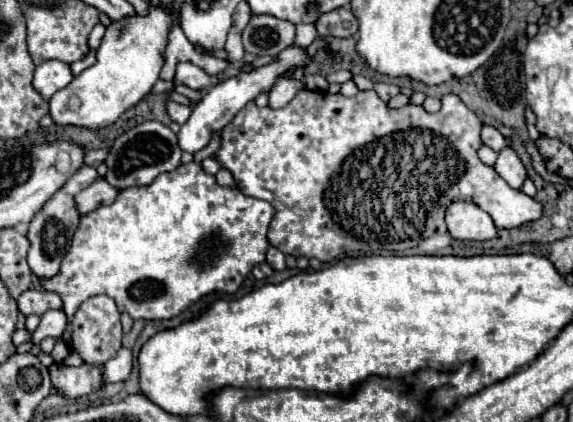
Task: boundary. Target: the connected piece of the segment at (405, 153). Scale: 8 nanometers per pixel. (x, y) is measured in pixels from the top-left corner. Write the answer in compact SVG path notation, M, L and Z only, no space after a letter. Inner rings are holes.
M301 89L283 109L259 109L253 101L247 103L229 127L223 129L223 145L215 157L233 173L237 185L241 185L241 193L265 199L275 207L275 217L269 227L271 245L277 245L277 249L293 257L303 255L307 259L317 257L319 261L333 261L345 253L357 251L357 245L345 241L345 237L357 239L369 253L417 247L419 241L445 233L445 209L459 199L479 205L491 215L499 229L513 229L527 221L535 221L541 215L541 205L533 197L511 189L493 167L479 161L477 149L483 145L479 137L479 117L467 109L457 95L445 95L443 103L441 111L427 113L423 105L413 103L391 109L373 89L359 91L355 97Z

